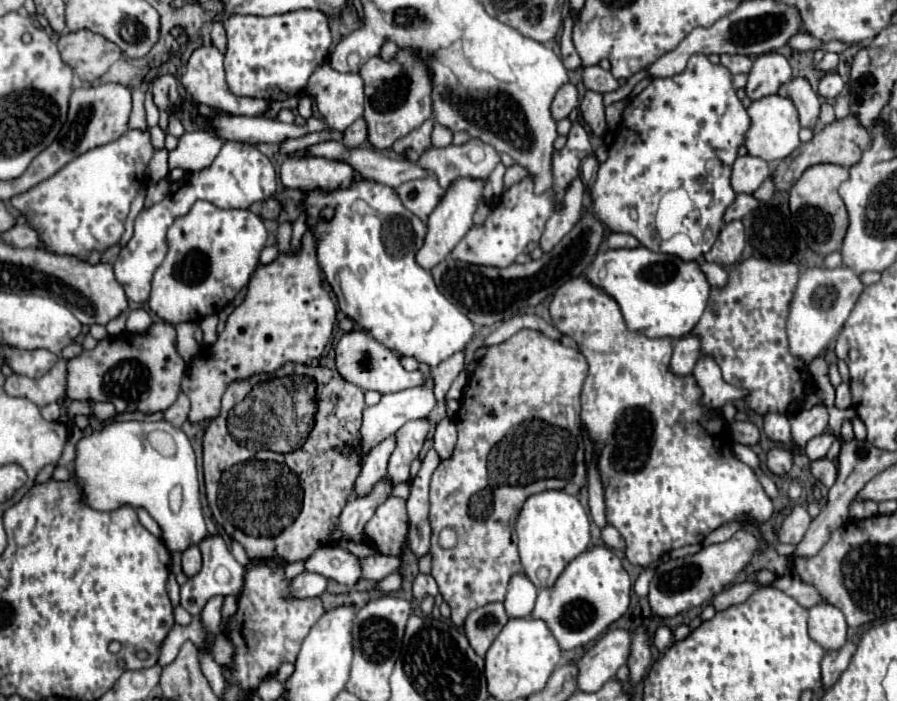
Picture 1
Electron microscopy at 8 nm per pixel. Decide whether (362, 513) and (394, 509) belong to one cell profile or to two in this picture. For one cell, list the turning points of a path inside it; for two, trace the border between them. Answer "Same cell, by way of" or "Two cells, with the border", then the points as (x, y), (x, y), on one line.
Two cells, with the border (370, 540), (363, 536), (364, 527), (366, 523), (370, 522), (374, 513), (377, 512), (378, 507), (389, 500), (391, 496)

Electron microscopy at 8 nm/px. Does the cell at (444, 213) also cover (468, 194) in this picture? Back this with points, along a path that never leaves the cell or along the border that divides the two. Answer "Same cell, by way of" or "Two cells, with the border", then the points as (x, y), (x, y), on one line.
Same cell, by way of (445, 211)

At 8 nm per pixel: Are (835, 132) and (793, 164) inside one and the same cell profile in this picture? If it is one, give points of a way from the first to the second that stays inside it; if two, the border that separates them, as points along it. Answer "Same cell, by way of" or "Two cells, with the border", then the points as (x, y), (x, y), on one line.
Same cell, by way of (813, 149)

